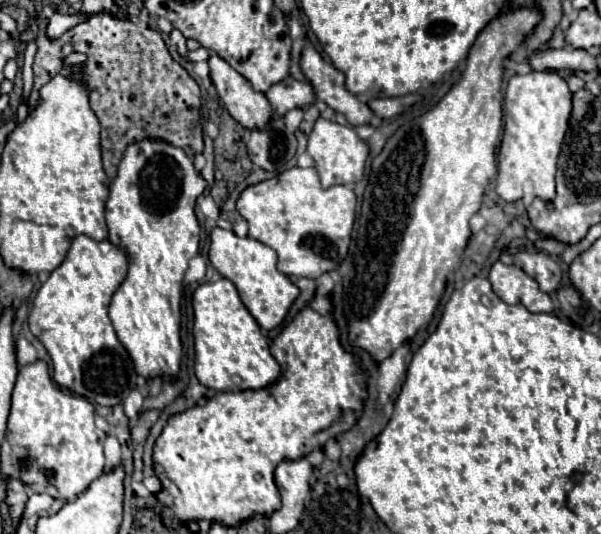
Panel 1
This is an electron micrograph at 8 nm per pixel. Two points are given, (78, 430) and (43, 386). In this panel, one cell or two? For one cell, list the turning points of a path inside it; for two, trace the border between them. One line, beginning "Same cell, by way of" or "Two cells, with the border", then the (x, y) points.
Same cell, by way of (76, 427), (70, 421), (64, 402)

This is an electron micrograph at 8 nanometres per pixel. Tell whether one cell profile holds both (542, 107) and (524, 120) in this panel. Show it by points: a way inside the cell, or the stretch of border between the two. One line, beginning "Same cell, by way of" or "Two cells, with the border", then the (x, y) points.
Same cell, by way of (526, 121)

